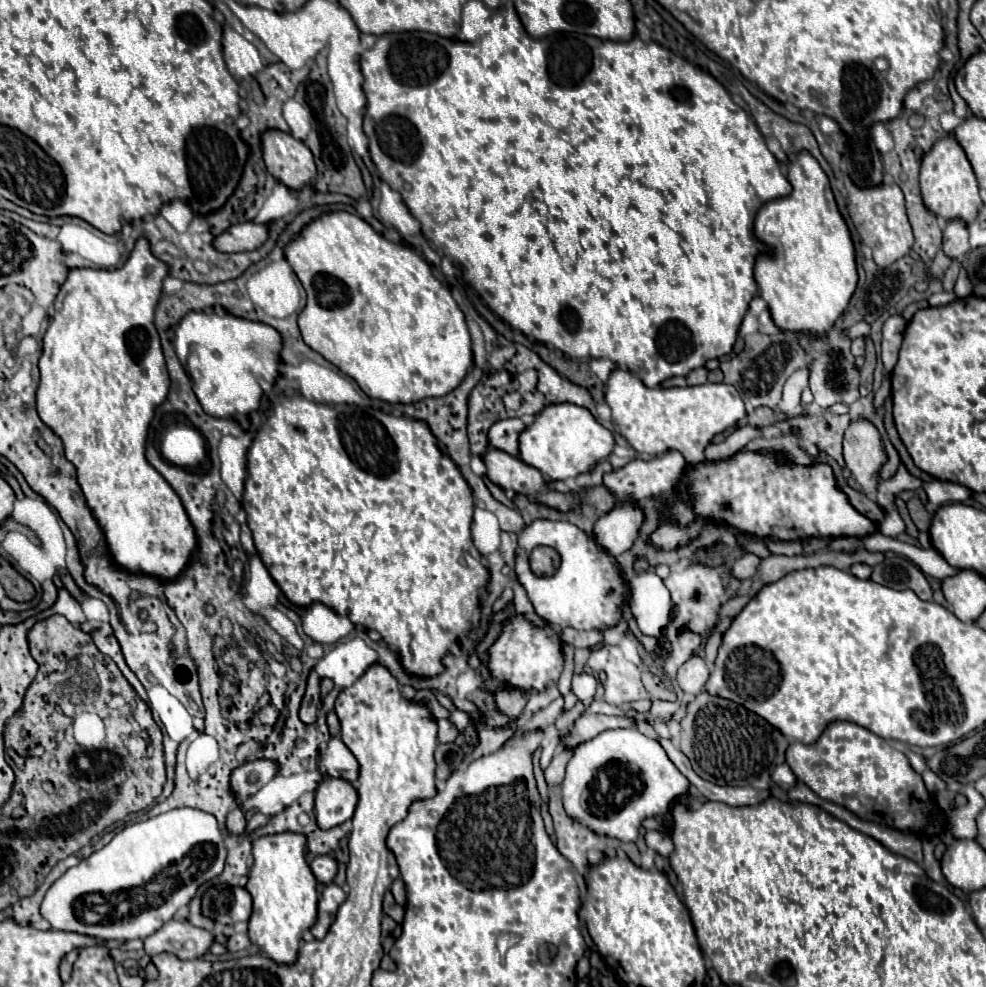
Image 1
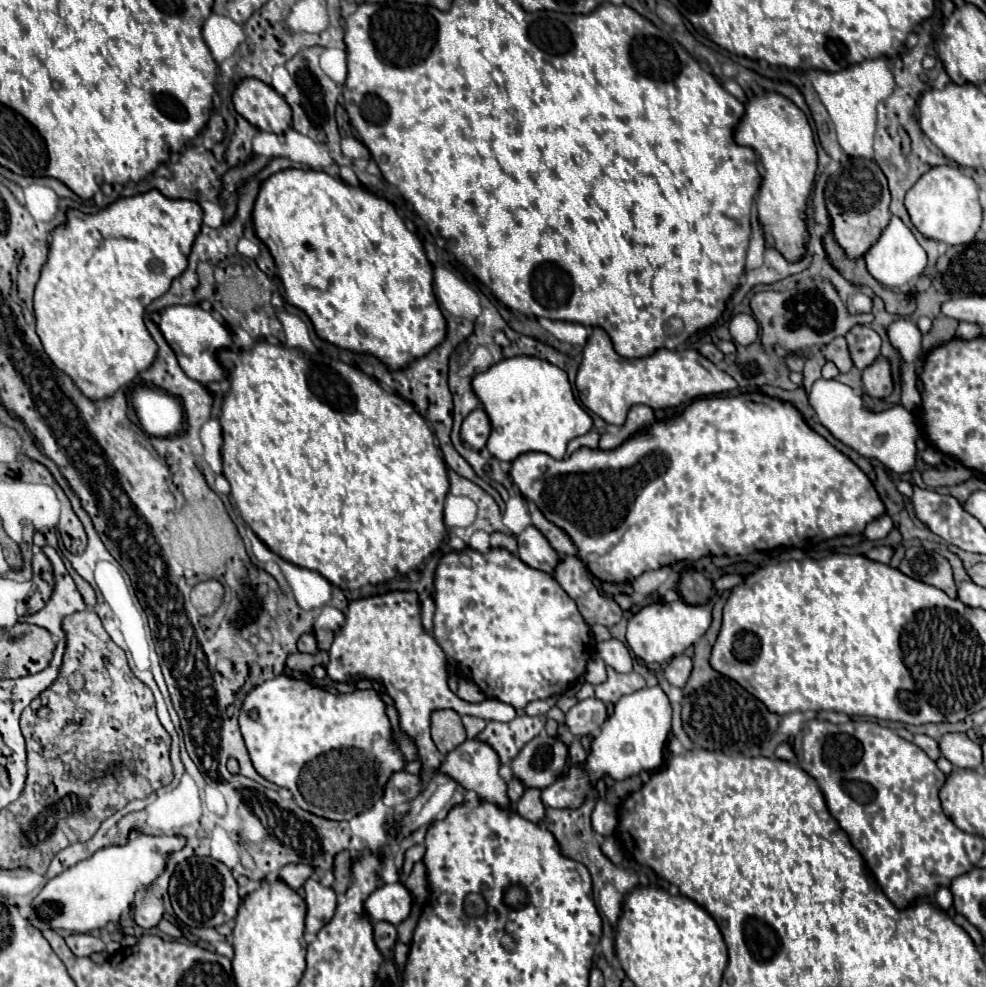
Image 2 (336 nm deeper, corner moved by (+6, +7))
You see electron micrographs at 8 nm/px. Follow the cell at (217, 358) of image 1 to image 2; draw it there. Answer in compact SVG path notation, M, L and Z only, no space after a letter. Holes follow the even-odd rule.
M172 305L160 313L160 331L170 343L172 351L178 357L180 367L188 377L200 381L202 385L212 381L222 381L226 377L224 369L216 359L216 351L222 347L232 347L230 331L224 323L216 321L212 313L202 311L198 305Z

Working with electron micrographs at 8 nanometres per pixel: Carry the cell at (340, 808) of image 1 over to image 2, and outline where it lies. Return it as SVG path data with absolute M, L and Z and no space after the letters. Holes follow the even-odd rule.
M278 675L256 685L246 695L238 721L254 769L270 783L290 789L298 807L324 819L348 821L354 815L366 811L378 799L382 799L388 779L404 767L404 757L392 739L392 725L386 715L386 703L374 689L356 689L354 693L334 695L308 681ZM250 709L260 713L258 721L248 717Z

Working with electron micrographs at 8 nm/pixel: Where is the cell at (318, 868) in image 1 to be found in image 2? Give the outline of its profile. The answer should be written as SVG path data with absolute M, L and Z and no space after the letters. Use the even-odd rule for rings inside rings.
M294 863L294 865L284 865L278 873L280 881L284 881L290 889L300 889L304 885L304 881L312 875L312 867L304 865L304 863Z

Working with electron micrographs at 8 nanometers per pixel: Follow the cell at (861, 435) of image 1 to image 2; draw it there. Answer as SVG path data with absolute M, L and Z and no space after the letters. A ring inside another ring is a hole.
M878 357L872 365L864 369L862 375L862 387L868 395L876 399L884 399L894 391L894 379L892 379L892 367L890 361L884 357Z

